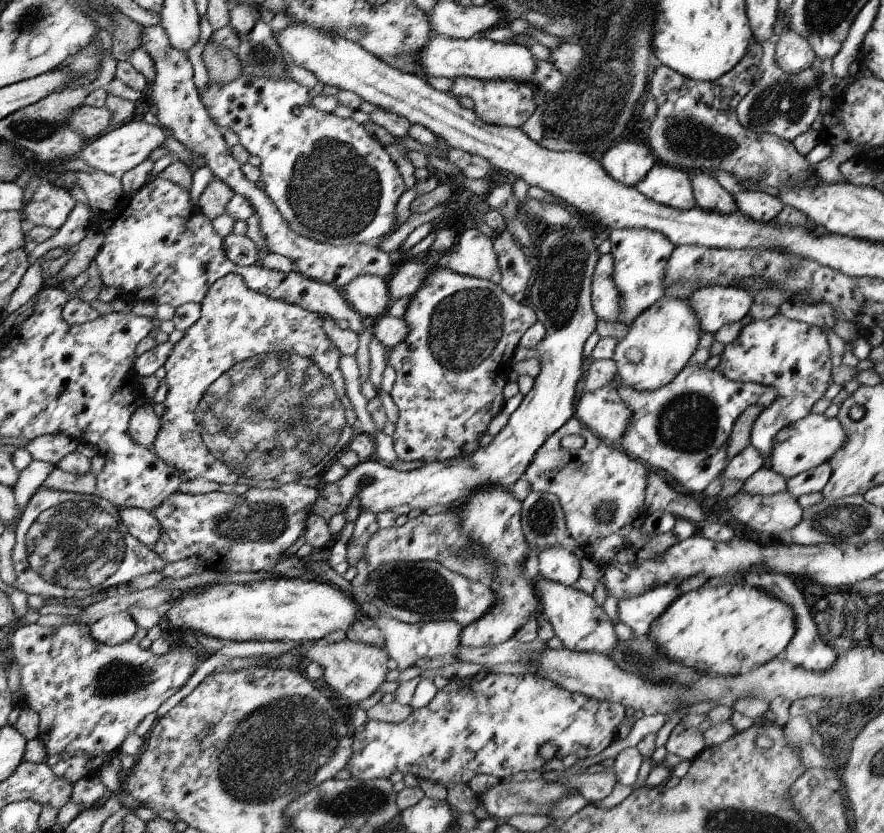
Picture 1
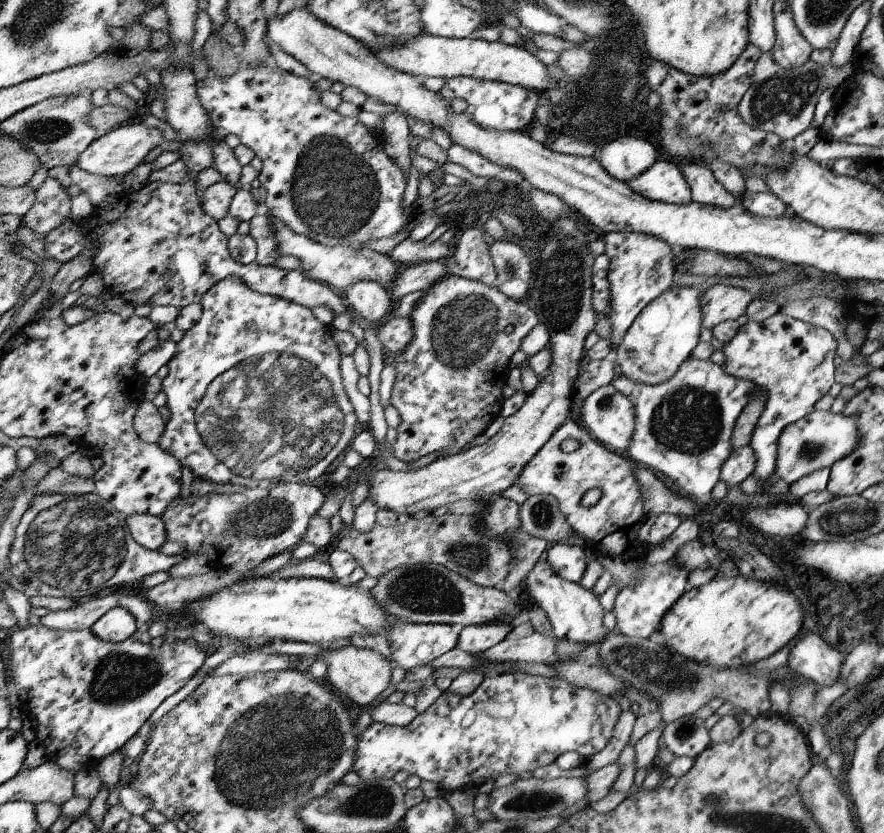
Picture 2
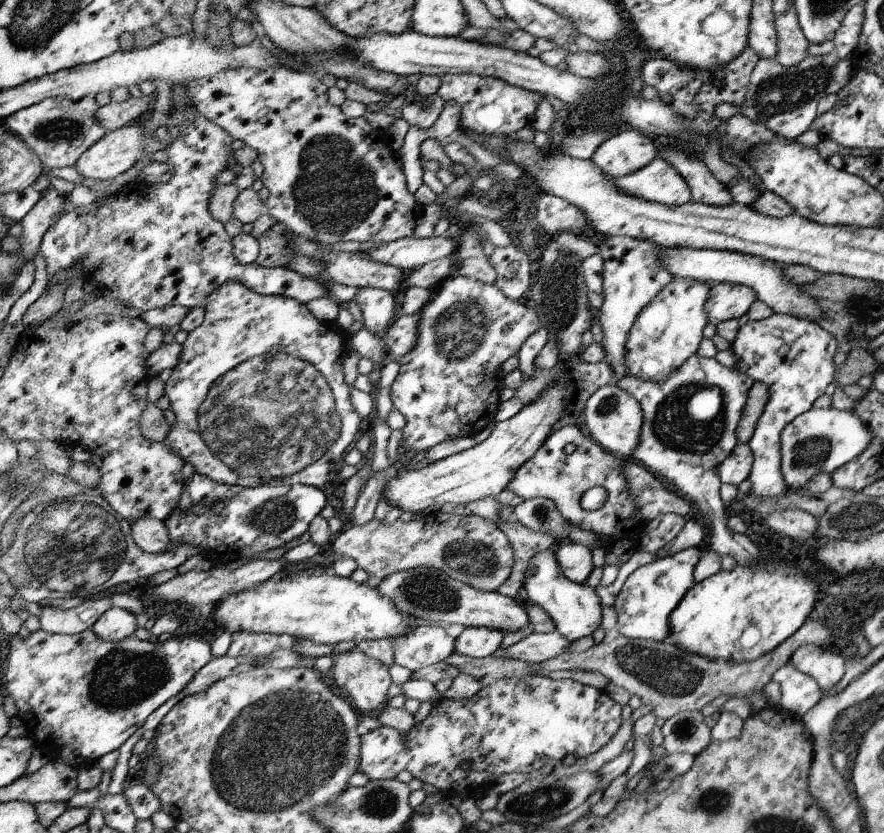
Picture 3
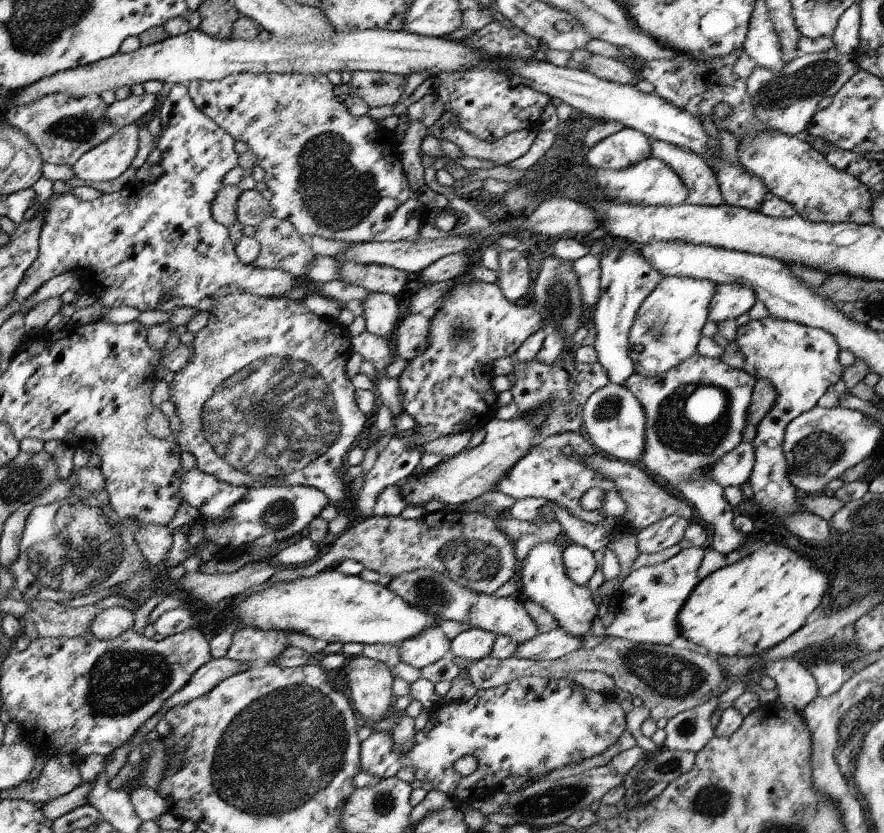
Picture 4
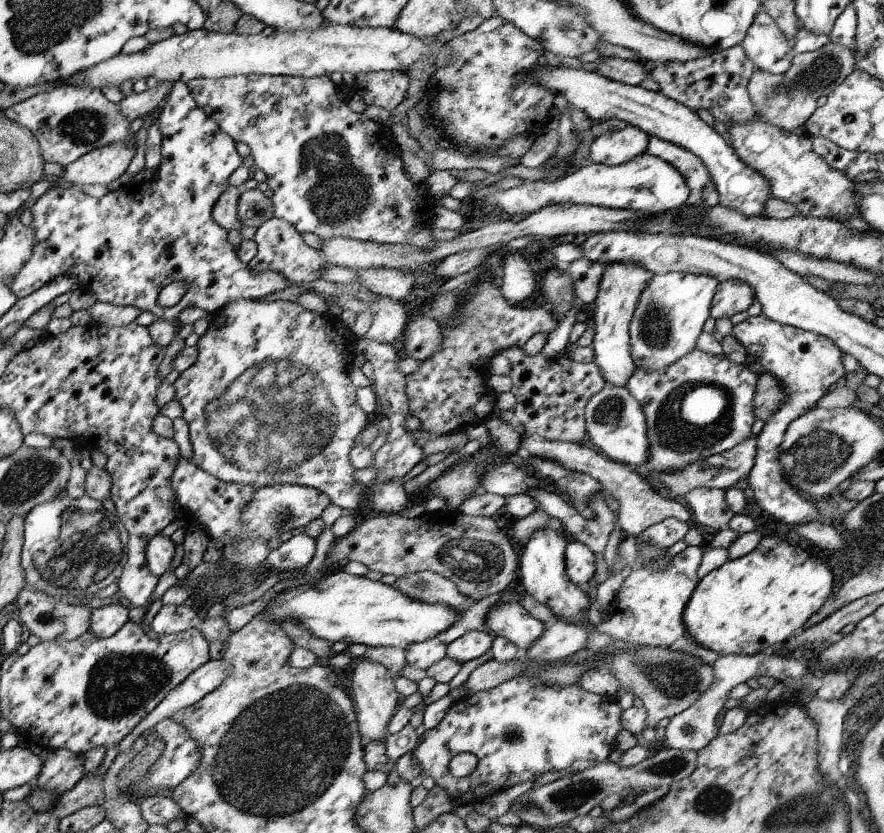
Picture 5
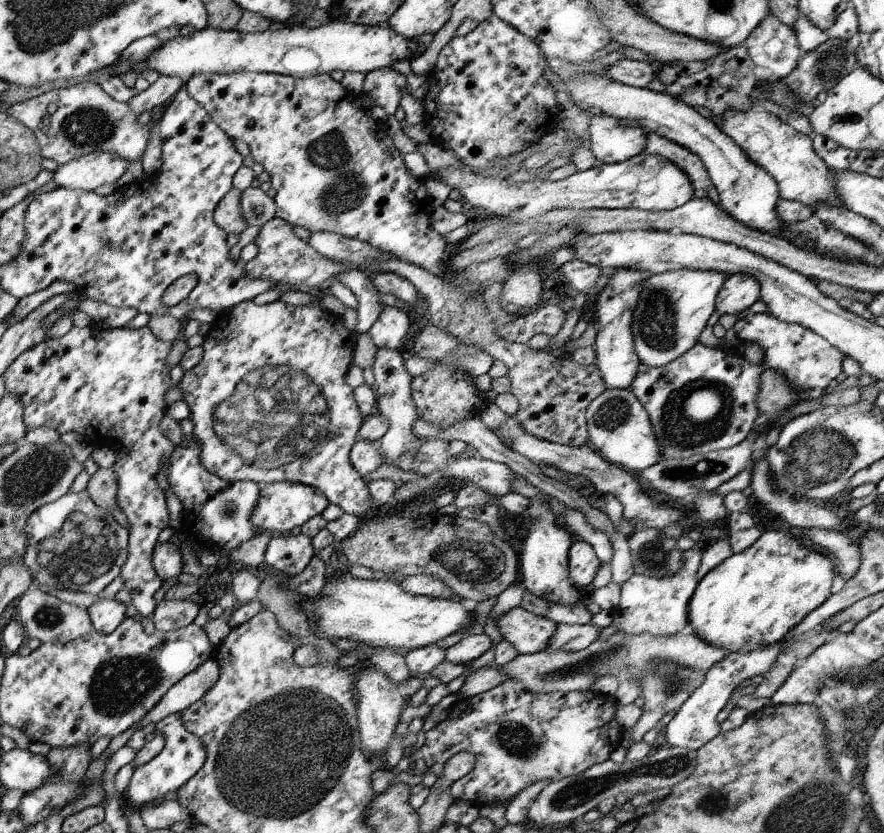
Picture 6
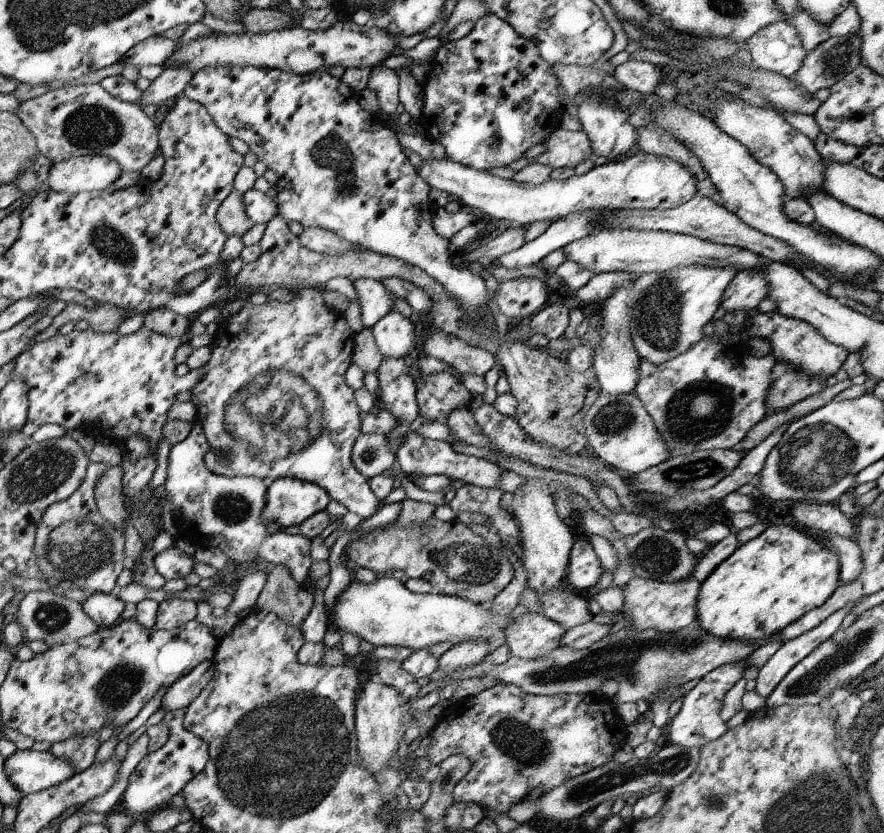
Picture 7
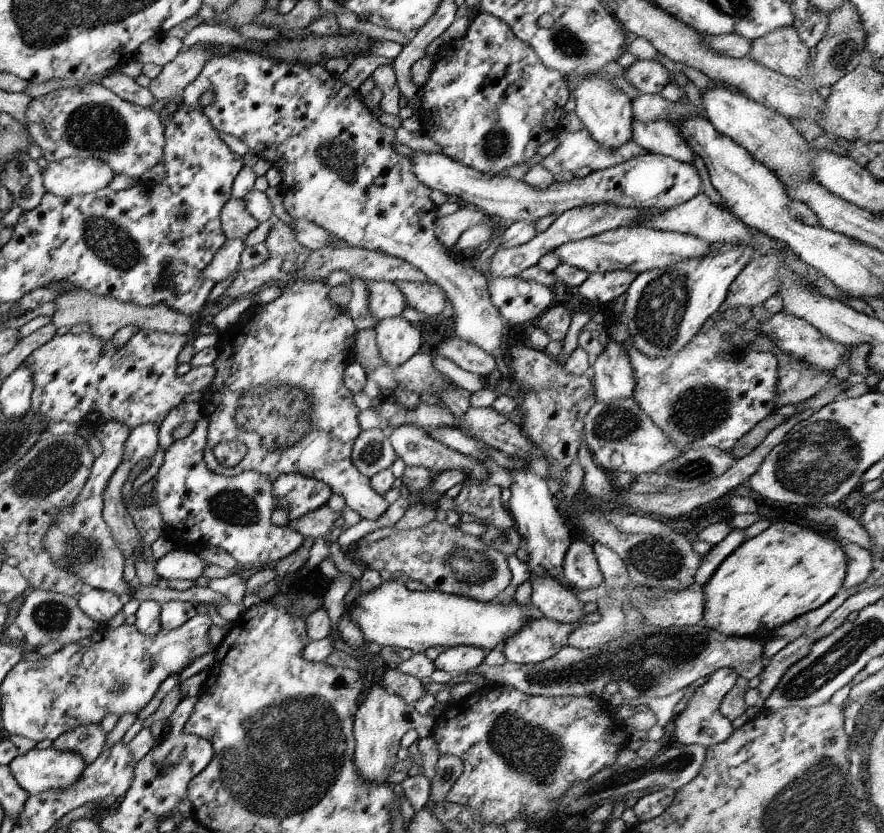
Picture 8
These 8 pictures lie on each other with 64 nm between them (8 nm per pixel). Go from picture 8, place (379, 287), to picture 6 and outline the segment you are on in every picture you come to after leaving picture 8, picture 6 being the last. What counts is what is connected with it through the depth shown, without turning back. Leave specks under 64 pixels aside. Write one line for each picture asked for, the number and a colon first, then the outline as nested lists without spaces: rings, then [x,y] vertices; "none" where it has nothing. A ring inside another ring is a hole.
6: [[[349,270],[337,276],[355,296],[357,296],[357,326],[355,334],[365,334],[375,324],[379,314],[383,312],[383,304],[379,302],[379,290],[373,280],[361,270]]]
7: [[[359,278],[357,282],[353,282],[353,292],[359,298],[361,322],[365,328],[375,326],[377,320],[387,316],[389,312],[395,312],[393,310],[395,294],[389,288],[385,288],[383,282]]]

